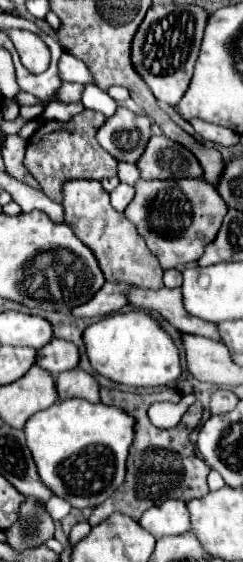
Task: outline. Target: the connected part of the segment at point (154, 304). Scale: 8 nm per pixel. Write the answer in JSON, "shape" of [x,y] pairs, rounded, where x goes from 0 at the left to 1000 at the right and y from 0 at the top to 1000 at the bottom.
{"shape":[[[535,512],[519,520],[519,530],[527,530],[527,541],[543,548],[609,552],[609,555],[650,555],[675,569],[691,569],[741,591],[815,594],[815,598],[848,598],[848,601],[897,605],[889,577],[815,569],[815,566],[782,562],[757,552],[741,512],[724,512],[724,516],[700,516],[700,512],[658,512],[658,516]]]}

